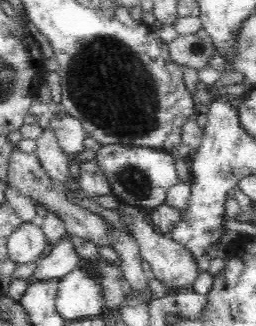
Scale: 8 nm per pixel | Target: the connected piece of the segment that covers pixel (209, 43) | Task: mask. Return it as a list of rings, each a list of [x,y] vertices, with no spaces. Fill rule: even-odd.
[[[197,34],[179,35],[169,44],[171,58],[185,68],[203,70],[211,64],[216,48],[210,36],[199,38]]]

